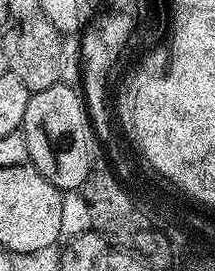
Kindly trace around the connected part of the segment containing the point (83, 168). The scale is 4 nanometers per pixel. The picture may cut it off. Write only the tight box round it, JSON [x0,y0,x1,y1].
[20,81,96,193]

